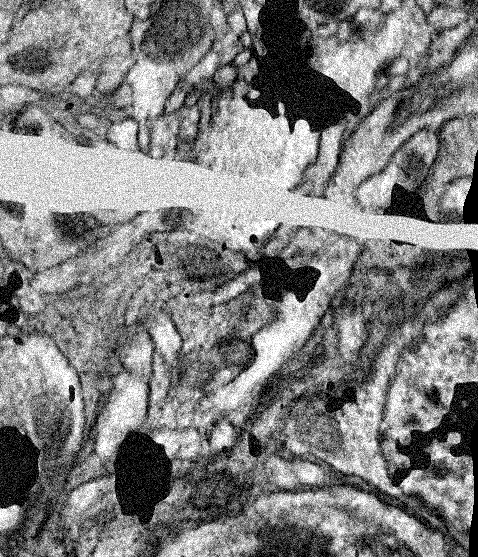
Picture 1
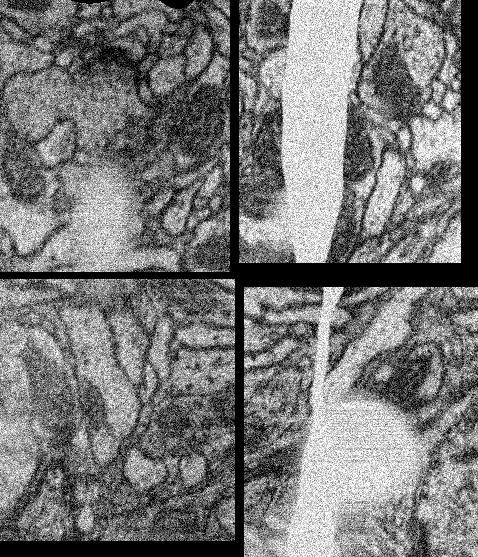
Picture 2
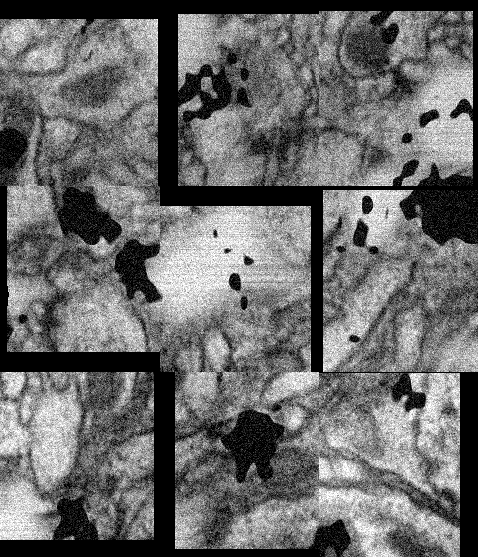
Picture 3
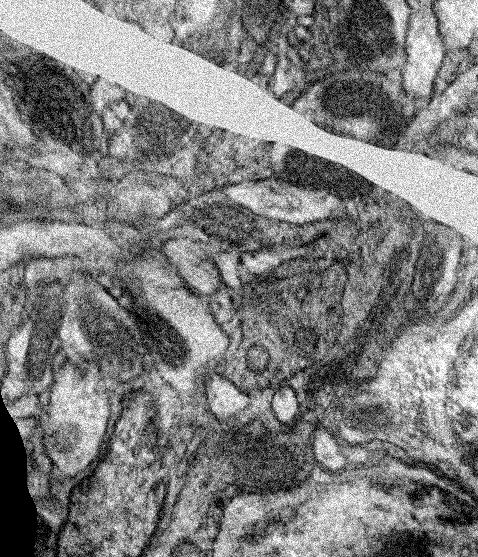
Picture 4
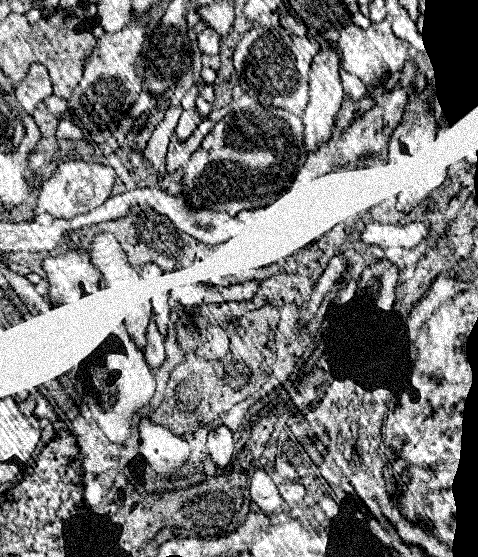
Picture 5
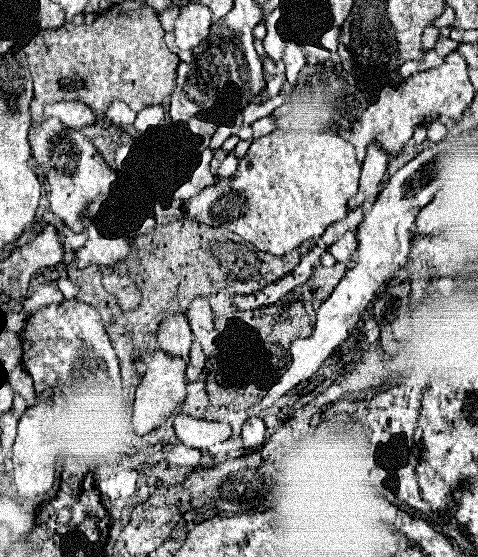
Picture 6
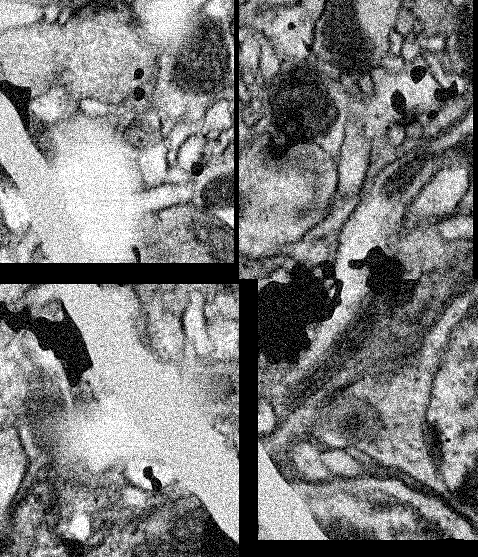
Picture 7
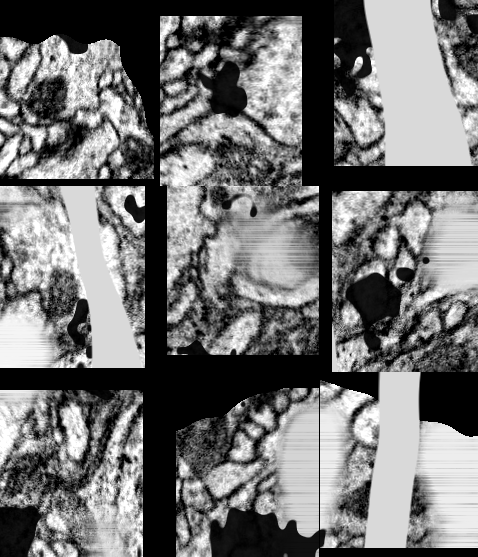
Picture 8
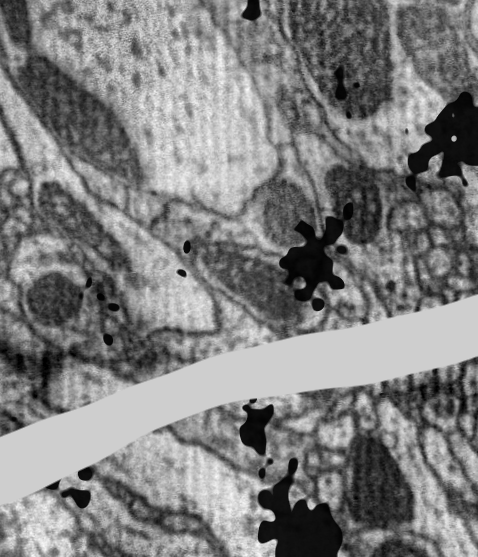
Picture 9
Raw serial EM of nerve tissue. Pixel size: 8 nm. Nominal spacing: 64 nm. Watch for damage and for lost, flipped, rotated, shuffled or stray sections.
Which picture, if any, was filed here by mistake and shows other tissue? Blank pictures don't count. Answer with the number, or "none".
9

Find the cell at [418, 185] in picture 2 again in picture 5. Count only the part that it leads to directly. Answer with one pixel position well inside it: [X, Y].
[353, 86]

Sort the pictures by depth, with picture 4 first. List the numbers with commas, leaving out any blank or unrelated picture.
4, 5, 2, 7, 6, 1, 3, 8

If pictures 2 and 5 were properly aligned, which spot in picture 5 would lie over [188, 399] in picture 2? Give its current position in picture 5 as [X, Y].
[199, 368]

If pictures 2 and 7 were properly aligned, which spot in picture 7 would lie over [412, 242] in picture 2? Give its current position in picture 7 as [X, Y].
[399, 182]

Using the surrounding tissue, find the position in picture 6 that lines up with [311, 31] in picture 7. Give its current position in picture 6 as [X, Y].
[339, 25]

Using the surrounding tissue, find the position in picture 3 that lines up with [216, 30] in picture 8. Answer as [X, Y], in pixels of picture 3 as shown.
[277, 144]

